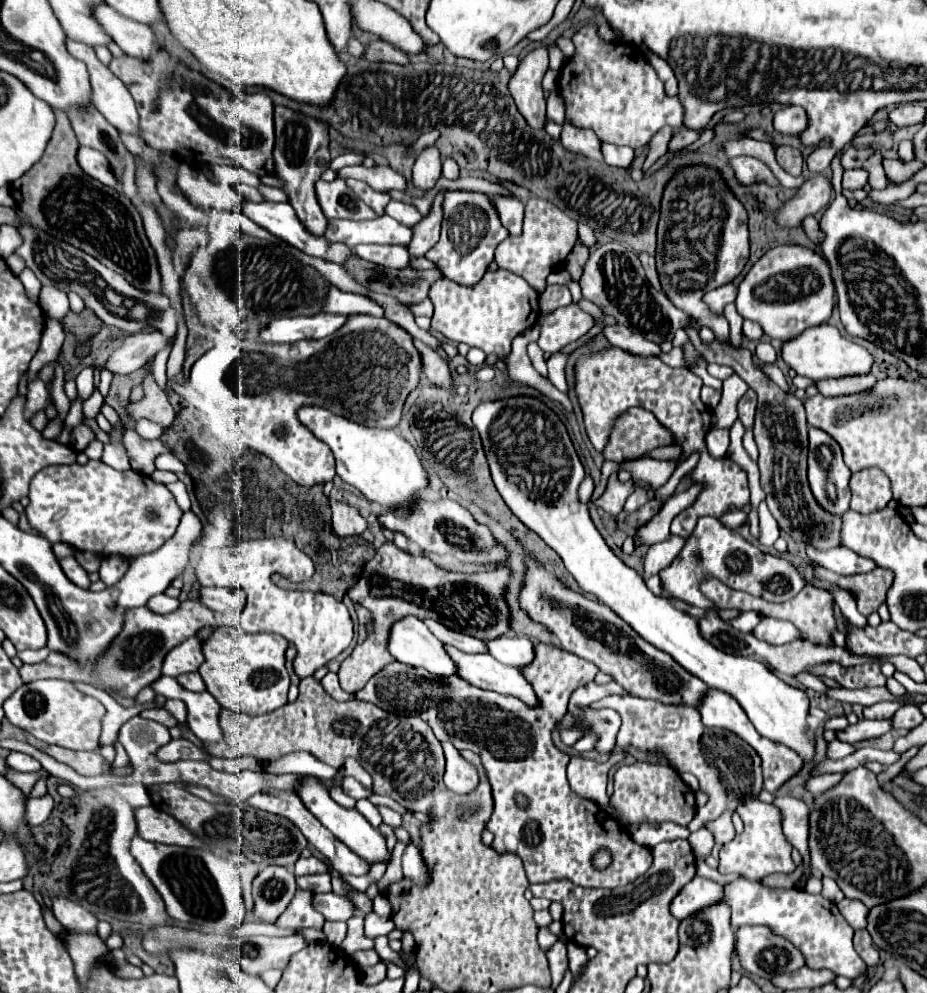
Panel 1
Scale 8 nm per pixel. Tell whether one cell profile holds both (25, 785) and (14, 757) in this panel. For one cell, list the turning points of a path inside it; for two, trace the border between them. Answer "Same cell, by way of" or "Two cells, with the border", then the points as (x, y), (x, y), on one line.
Two cells, with the border (10, 769), (22, 773), (33, 773), (38, 771), (42, 772)

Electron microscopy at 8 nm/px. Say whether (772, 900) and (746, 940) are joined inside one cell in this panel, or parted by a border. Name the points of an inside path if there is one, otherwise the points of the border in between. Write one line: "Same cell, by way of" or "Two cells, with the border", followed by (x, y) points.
Two cells, with the border (735, 930), (748, 925), (769, 926), (775, 934), (787, 937), (801, 949), (803, 956), (805, 956), (806, 965)

